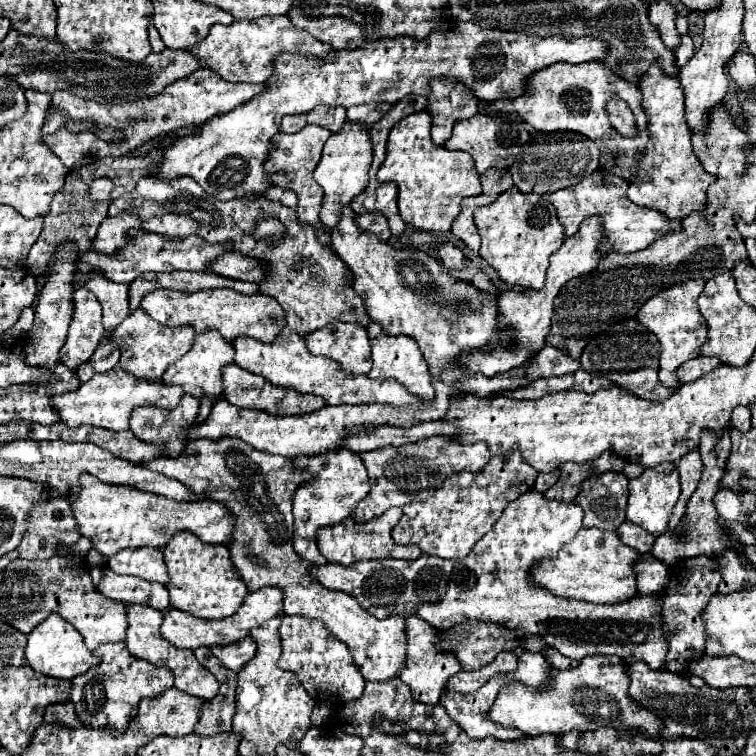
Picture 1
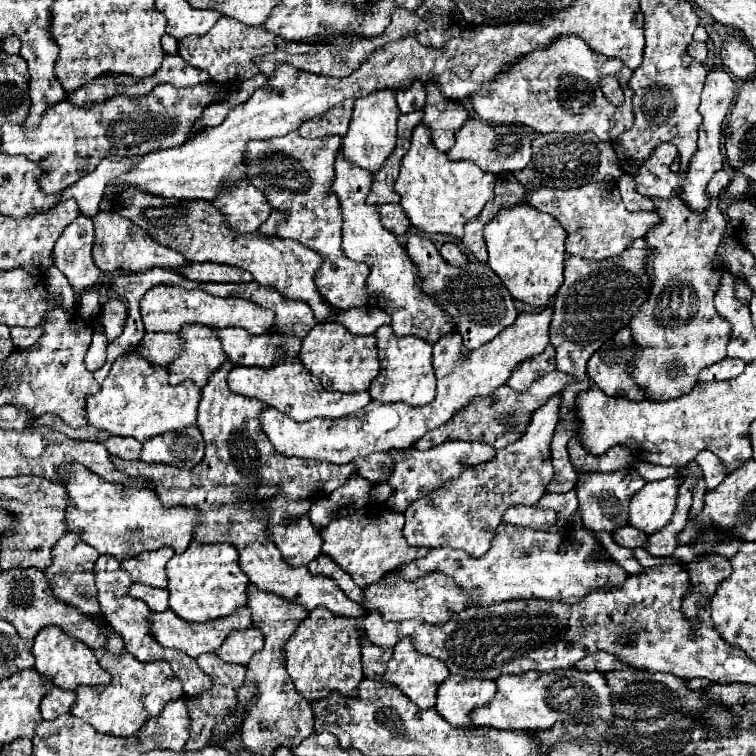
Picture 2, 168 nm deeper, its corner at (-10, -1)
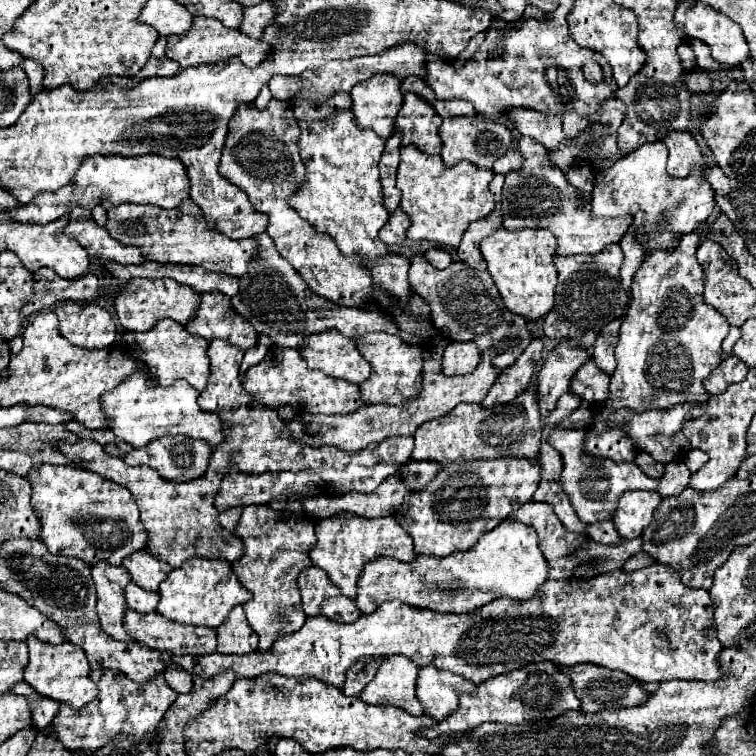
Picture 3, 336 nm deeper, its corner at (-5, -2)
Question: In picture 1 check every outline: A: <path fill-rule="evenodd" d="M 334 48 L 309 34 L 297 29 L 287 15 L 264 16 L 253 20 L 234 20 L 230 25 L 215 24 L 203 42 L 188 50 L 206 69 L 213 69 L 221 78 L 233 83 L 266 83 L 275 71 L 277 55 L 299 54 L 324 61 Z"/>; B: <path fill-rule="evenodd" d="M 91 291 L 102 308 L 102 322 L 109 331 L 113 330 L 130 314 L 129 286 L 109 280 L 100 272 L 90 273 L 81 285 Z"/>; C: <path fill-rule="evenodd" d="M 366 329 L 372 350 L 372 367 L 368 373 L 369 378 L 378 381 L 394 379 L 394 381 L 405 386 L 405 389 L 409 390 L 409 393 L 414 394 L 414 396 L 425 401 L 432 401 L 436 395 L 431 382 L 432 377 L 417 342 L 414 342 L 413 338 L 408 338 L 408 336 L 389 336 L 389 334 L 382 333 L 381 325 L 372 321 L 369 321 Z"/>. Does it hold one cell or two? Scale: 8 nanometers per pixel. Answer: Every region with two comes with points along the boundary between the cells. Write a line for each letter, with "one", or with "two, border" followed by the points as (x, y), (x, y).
A: one
B: one
C: one

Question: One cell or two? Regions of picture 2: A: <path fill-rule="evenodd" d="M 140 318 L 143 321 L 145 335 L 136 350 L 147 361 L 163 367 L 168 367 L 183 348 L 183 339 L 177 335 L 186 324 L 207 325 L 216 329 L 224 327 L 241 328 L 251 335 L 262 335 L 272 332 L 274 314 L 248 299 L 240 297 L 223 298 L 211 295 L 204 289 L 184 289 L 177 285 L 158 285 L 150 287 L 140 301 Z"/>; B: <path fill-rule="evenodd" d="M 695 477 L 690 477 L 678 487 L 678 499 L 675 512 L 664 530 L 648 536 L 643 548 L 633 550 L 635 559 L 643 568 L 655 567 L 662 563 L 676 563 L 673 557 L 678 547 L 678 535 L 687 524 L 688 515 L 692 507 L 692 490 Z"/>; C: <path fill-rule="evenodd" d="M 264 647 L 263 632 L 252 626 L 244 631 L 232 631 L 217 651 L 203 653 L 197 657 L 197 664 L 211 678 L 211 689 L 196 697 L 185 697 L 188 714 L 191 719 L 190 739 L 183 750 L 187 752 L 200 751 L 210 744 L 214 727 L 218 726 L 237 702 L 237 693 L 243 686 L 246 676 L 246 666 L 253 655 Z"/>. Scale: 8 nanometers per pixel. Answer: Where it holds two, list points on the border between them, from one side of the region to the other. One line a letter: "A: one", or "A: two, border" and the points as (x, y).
A: two, border (145, 332), (164, 331), (176, 333)
B: two, border (641, 548), (645, 548), (653, 555), (672, 556)
C: two, border (213, 652), (227, 662), (236, 662), (245, 666)

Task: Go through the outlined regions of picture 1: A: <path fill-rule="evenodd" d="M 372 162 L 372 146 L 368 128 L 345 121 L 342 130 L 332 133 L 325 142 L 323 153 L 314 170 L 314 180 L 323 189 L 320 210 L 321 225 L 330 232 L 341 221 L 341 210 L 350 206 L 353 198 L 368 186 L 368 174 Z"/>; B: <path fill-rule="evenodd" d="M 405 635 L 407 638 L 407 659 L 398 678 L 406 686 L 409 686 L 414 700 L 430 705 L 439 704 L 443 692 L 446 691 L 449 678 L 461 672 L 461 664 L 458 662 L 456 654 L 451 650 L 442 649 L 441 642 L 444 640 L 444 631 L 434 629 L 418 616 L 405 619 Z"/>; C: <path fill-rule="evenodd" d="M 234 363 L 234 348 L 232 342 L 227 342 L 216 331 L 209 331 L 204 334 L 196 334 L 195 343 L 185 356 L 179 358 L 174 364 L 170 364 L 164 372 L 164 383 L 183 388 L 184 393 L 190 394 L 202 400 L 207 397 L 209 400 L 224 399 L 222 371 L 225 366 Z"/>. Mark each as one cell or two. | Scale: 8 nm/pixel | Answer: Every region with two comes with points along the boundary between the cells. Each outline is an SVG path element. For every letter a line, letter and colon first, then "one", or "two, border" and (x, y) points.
A: one
B: one
C: one

